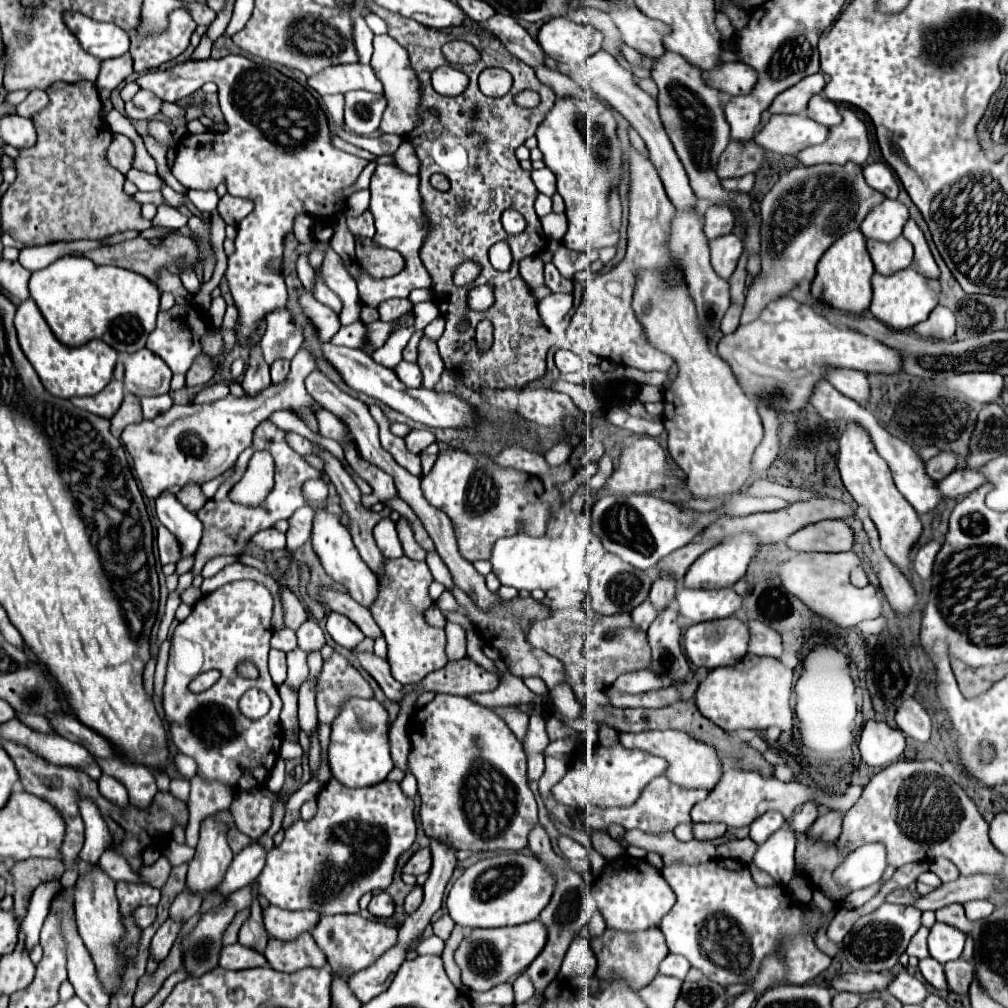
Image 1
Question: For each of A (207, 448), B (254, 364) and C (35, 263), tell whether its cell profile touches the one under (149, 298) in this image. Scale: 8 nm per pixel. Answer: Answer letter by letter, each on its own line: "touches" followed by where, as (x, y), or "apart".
A: apart
B: apart
C: touches (51, 263)

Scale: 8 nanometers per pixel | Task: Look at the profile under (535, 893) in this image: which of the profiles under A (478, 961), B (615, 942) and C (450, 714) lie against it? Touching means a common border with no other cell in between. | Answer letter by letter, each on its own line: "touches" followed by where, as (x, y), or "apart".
A: touches (501, 926)
B: apart
C: touches (511, 851)

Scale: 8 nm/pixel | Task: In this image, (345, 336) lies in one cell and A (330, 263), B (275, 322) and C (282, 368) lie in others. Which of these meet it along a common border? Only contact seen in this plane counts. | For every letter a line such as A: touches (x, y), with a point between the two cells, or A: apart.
A: touches (350, 322)
B: apart
C: apart

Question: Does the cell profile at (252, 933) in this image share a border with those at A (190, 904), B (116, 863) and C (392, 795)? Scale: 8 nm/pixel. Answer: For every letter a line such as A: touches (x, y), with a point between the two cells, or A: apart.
A: apart
B: apart
C: touches (257, 887)

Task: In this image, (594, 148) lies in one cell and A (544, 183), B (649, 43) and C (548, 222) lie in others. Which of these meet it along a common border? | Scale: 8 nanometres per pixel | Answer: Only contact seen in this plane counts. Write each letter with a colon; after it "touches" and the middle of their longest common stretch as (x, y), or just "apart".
A: touches (554, 175)
B: apart
C: touches (567, 226)

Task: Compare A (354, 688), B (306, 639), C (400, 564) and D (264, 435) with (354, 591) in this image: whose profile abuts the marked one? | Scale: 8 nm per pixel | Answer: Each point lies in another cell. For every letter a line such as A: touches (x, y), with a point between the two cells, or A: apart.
A: apart
B: apart
C: touches (377, 592)
D: touches (302, 490)

